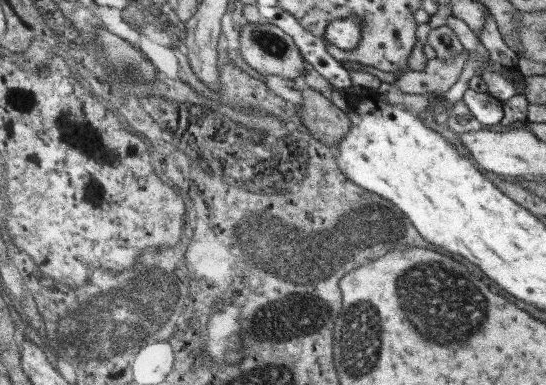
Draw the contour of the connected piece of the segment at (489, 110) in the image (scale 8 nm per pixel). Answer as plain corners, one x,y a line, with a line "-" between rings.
469,88
463,94
462,100
474,118
484,125
498,127
499,122
504,117
503,103
488,93
482,94

